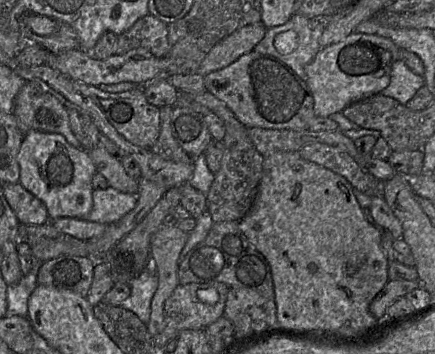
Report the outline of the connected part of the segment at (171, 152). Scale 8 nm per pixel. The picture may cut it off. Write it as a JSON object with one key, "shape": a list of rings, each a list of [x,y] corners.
{"shape":[[[171,106],[160,108],[160,134],[151,150],[165,160],[180,163],[192,163],[195,158],[186,153],[173,136],[173,109],[174,107]]]}

